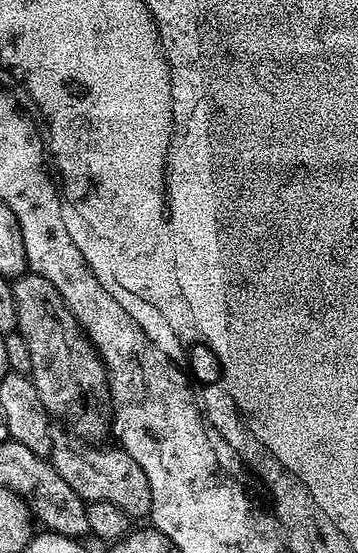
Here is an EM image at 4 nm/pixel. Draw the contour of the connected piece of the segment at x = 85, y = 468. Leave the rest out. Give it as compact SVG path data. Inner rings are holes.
M54 437L51 463L63 478L86 503L107 501L129 515L130 519L145 518L151 508L151 484L147 484L147 476L143 476L143 468L131 460L126 450L101 450L105 448L89 448L86 454L76 454L69 447L70 439Z

